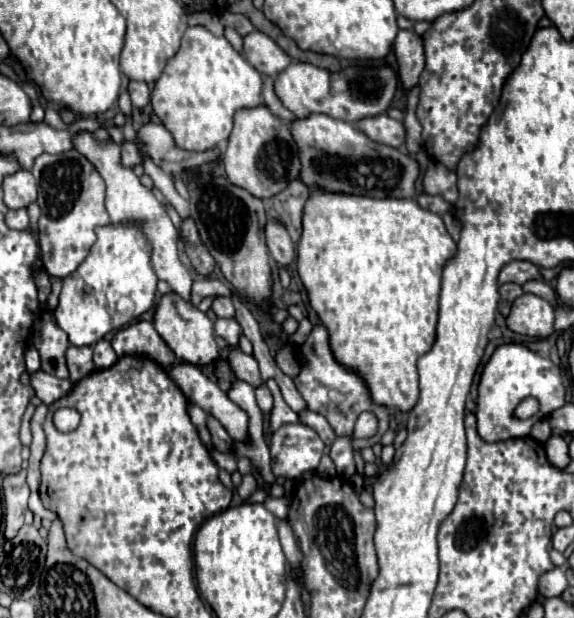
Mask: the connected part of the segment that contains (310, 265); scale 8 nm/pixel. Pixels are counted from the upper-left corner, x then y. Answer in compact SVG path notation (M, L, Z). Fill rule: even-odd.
M312 189L310 199L306 201L304 207L304 231L298 241L298 275L308 291L308 299L312 309L318 313L322 325L330 333L330 345L336 355L336 359L346 365L356 369L364 381L368 383L368 389L372 393L372 399L380 405L386 407L396 407L400 411L410 411L414 403L418 401L418 371L416 371L416 361L420 355L424 355L436 337L436 321L438 321L438 295L440 295L440 277L442 277L442 267L444 263L456 253L456 243L448 235L444 221L440 215L420 209L416 205L416 199L376 199L376 197L360 197L360 195L348 195L348 193L324 193L324 189Z

